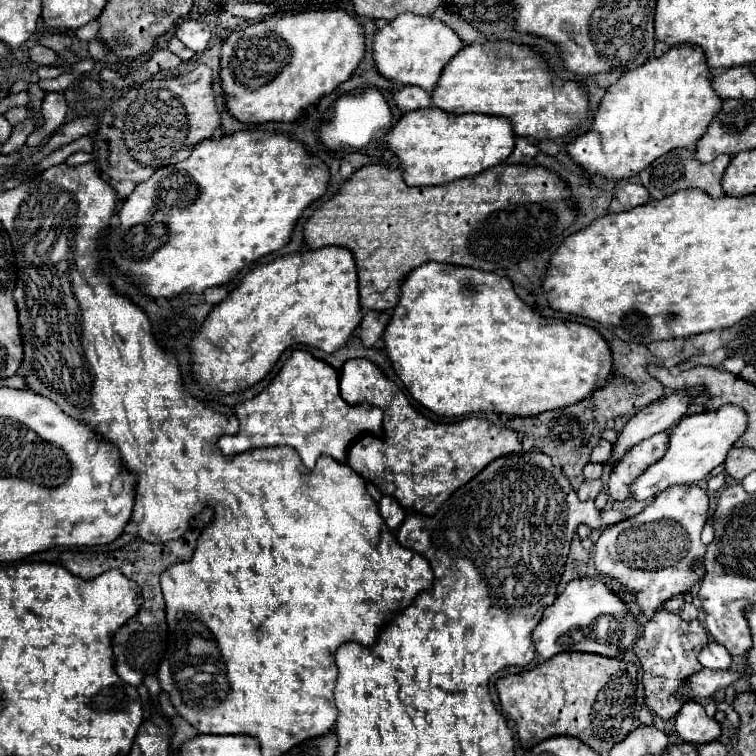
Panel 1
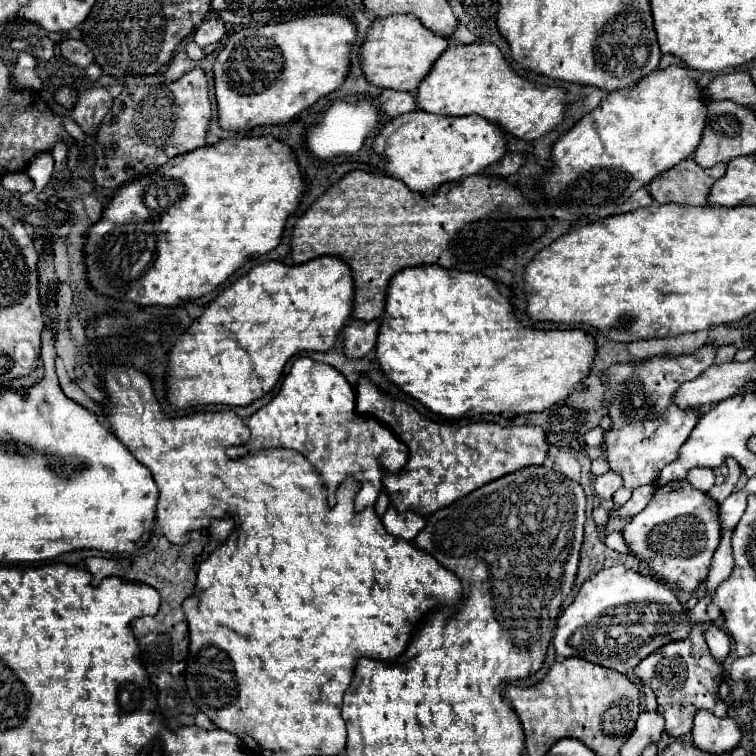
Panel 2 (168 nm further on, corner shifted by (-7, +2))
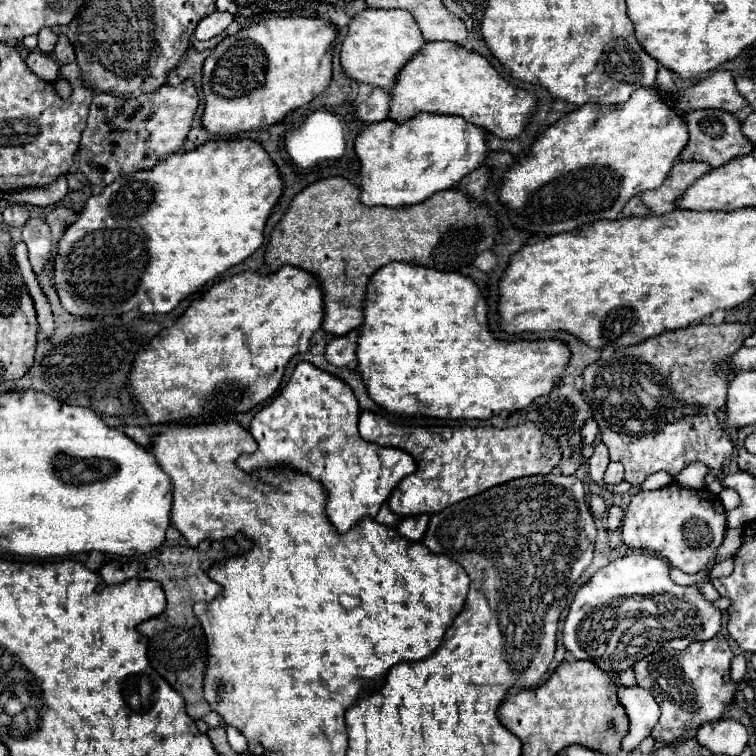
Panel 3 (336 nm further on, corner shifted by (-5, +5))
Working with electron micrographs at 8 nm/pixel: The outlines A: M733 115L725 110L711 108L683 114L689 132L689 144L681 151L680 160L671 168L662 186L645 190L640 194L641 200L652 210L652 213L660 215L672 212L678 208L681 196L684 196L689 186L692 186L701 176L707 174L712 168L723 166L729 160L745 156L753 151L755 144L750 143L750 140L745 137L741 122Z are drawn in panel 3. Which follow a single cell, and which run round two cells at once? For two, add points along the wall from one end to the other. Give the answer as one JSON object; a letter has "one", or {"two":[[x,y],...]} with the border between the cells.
{"A":{"two":[[680,159],[704,161],[711,168]]}}

